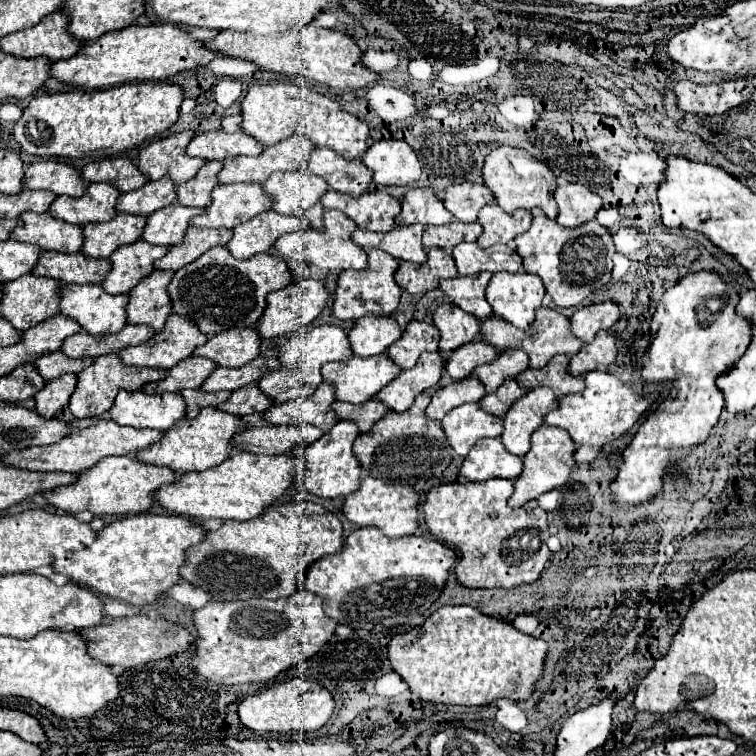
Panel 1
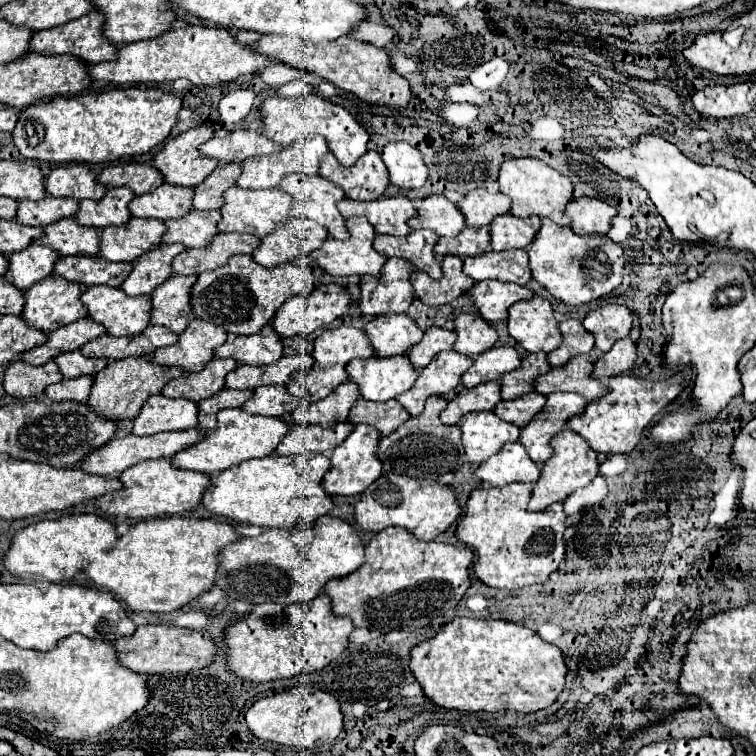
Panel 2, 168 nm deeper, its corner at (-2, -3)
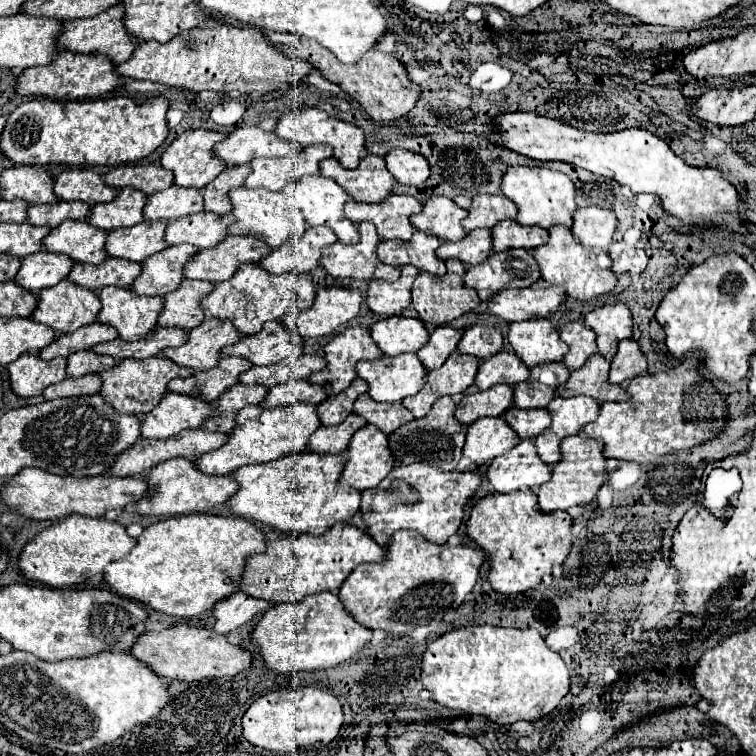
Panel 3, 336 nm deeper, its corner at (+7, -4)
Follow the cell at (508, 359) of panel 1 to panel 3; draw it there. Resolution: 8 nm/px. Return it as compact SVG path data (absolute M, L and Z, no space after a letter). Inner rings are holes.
M549 363L531 369L529 381L515 385L515 407L519 409L543 409L557 395L557 385L569 379L569 369L563 363Z

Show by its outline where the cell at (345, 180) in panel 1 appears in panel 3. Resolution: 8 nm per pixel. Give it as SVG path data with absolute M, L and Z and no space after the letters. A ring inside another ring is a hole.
M371 153L361 159L357 169L345 169L337 159L329 157L329 159L325 159L321 163L321 175L331 177L335 183L339 183L343 189L347 189L349 195L355 201L363 201L363 203L379 203L379 201L383 201L385 197L391 195L393 183L395 183L395 177L385 167L385 159L377 157L377 155L371 155Z

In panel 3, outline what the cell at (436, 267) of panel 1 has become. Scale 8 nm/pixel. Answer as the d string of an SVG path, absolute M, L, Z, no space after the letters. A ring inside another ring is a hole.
M449 259L449 261L445 261L445 265L447 265L447 273L443 277L435 277L431 273L421 273L415 279L415 287L413 287L413 307L417 309L419 317L425 323L431 323L435 327L473 311L481 303L477 291L471 291L463 285L463 275L465 275L467 267L457 259Z

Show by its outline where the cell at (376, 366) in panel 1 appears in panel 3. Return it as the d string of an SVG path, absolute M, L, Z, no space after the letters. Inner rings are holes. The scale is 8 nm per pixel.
M415 353L359 361L357 375L369 383L369 395L375 401L395 403L415 395L425 385L427 369Z

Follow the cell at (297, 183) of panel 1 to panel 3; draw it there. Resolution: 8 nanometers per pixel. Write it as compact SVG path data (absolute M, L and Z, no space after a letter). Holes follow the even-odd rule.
M323 175L303 177L301 181L291 183L291 185L283 187L281 191L273 191L273 193L285 193L287 199L291 201L291 205L305 215L305 221L307 221L309 225L327 225L327 227L331 227L331 229L337 233L339 241L343 241L343 243L357 243L357 241L359 241L359 231L357 231L355 223L349 221L349 219L345 217L345 213L343 213L345 203L351 201L351 195L347 195L347 191L345 191L343 187L339 187L333 179L323 177Z

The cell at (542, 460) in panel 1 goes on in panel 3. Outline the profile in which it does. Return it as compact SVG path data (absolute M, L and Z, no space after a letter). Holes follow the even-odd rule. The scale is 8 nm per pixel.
M579 433L563 439L561 451L563 451L563 459L555 465L553 477L547 483L543 483L543 487L539 487L539 493L537 493L539 507L545 513L551 513L557 509L567 511L573 505L589 505L597 499L597 491L605 483L607 467L605 467L605 455L603 455L603 441L591 439L585 433Z

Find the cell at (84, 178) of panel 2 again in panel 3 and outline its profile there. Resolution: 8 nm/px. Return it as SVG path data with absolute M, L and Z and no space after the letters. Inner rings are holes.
M67 169L55 179L55 193L63 201L85 201L89 205L113 201L117 189L103 183L101 175L89 169Z

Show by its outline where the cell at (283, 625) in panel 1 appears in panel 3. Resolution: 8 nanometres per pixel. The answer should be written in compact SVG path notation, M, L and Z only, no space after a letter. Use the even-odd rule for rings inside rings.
M331 591L311 595L301 603L281 603L271 607L265 611L251 635L253 643L261 647L265 665L277 673L337 667L359 653L371 637L371 629L355 621L355 617L343 607L337 593Z

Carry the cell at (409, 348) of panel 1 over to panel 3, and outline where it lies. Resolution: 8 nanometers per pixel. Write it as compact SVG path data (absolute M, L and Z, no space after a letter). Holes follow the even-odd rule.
M441 325L437 327L433 333L431 333L431 339L427 343L427 347L423 347L417 355L419 359L423 359L423 365L431 371L431 369L437 369L441 367L447 357L457 349L459 341L461 341L463 333L449 327L449 325Z

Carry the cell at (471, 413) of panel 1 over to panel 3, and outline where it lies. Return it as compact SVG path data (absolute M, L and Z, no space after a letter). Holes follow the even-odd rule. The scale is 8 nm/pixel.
M487 417L471 423L467 429L467 441L463 455L475 463L487 463L499 457L503 451L519 445L519 435L509 427L503 417Z

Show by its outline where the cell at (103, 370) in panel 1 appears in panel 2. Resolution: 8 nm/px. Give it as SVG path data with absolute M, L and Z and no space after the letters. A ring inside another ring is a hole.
M148 356L140 358L124 358L124 360L114 360L110 362L100 374L94 376L92 382L92 392L88 398L88 408L100 414L100 418L108 420L124 420L124 418L134 418L140 412L140 406L146 402L146 398L160 394L160 390L172 380L180 378L182 370L180 368L166 368L166 366L156 366L150 362Z

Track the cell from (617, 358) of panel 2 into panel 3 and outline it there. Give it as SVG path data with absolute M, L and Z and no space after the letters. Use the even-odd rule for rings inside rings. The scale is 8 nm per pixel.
M625 339L619 343L619 351L611 365L611 383L627 383L633 377L647 371L647 359L635 339Z

